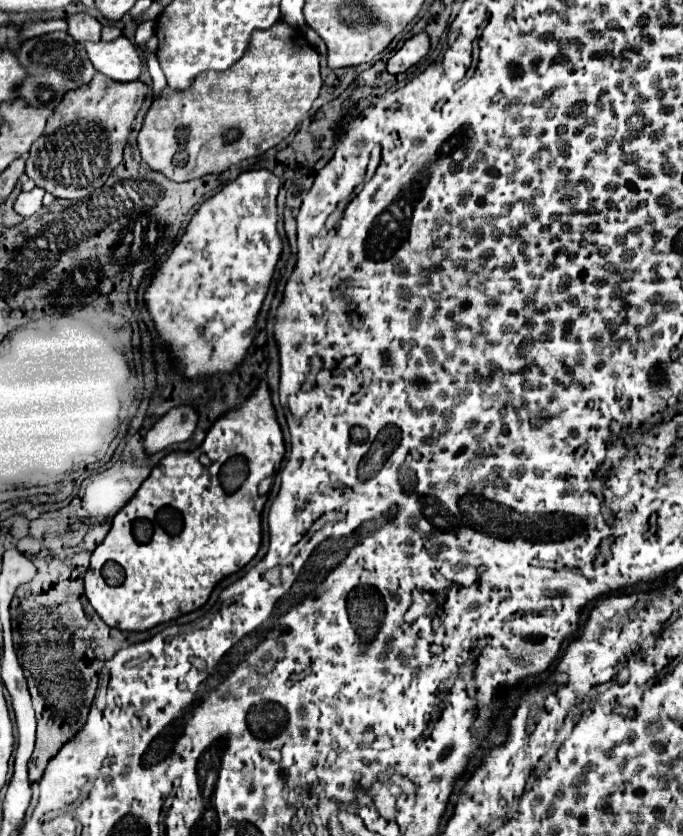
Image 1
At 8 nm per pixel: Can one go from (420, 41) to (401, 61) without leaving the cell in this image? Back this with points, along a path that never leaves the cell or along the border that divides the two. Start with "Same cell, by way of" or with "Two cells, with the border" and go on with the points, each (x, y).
Same cell, by way of (413, 52)

